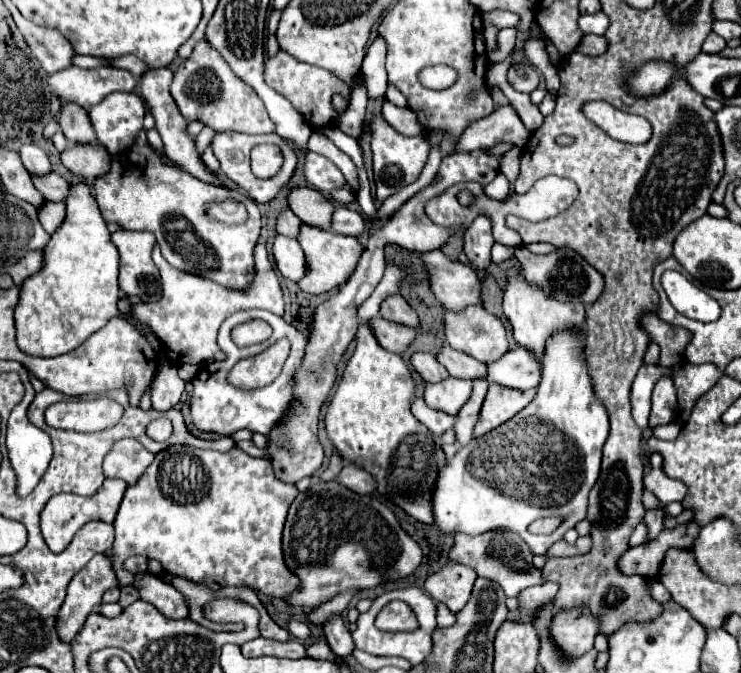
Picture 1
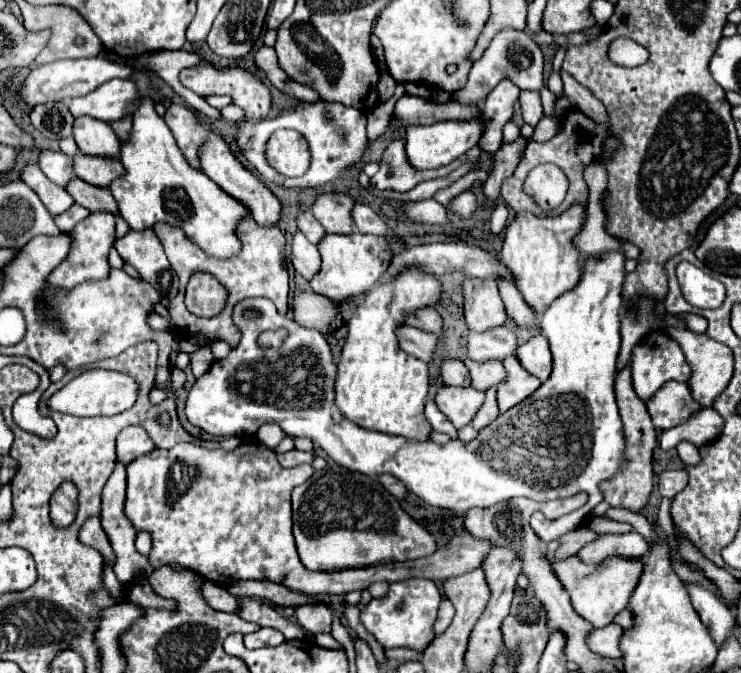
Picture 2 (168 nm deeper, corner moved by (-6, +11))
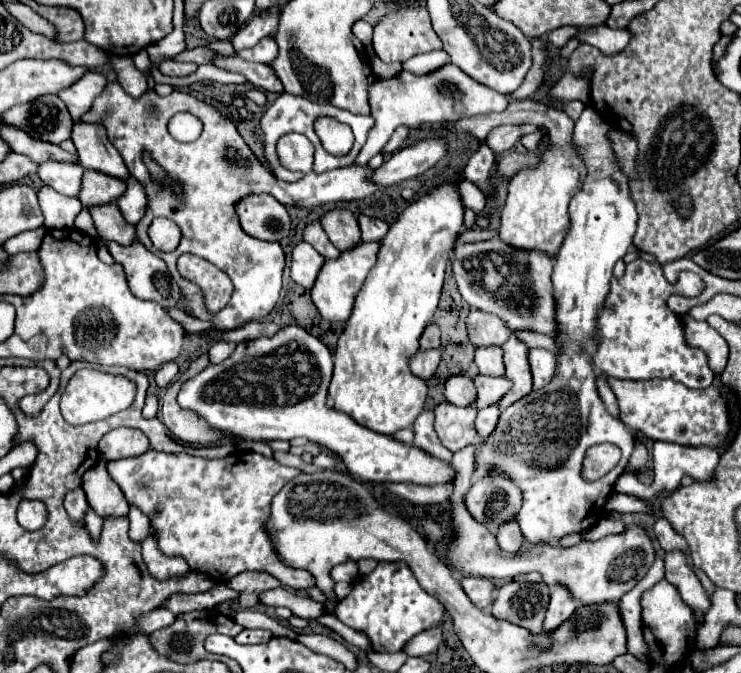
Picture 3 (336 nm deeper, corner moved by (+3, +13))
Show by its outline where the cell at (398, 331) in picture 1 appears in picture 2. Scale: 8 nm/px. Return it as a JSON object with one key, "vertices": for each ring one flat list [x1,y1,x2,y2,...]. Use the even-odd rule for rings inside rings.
{"vertices":[[401,326,397,334,399,334,399,344,401,344,403,352,407,352,409,356,415,356,423,362,433,360,433,352,439,342,439,338,435,334,427,334,413,326]]}

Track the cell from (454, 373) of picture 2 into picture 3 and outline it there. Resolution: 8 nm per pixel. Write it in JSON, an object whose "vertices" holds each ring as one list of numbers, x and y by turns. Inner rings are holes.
{"vertices":[[464,374,448,376,444,386,446,386,444,394,446,394,448,402,458,404,458,406,470,406,470,404,474,404,474,400,476,400,476,388,474,388,474,384,472,384,472,380,468,376,464,376]]}

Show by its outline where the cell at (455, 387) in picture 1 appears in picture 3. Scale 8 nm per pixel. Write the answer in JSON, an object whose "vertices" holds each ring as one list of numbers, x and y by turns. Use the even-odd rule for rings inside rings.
{"vertices":[[440,402,434,408,434,428,448,450,456,452,468,444,480,444,480,438,476,438,478,434,474,430,476,412,476,408,460,408,450,402]]}

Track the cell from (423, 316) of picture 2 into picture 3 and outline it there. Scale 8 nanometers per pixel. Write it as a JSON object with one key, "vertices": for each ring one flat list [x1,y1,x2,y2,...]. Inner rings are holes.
{"vertices":[[428,324,420,336,420,348,440,348,440,328,436,324]]}

